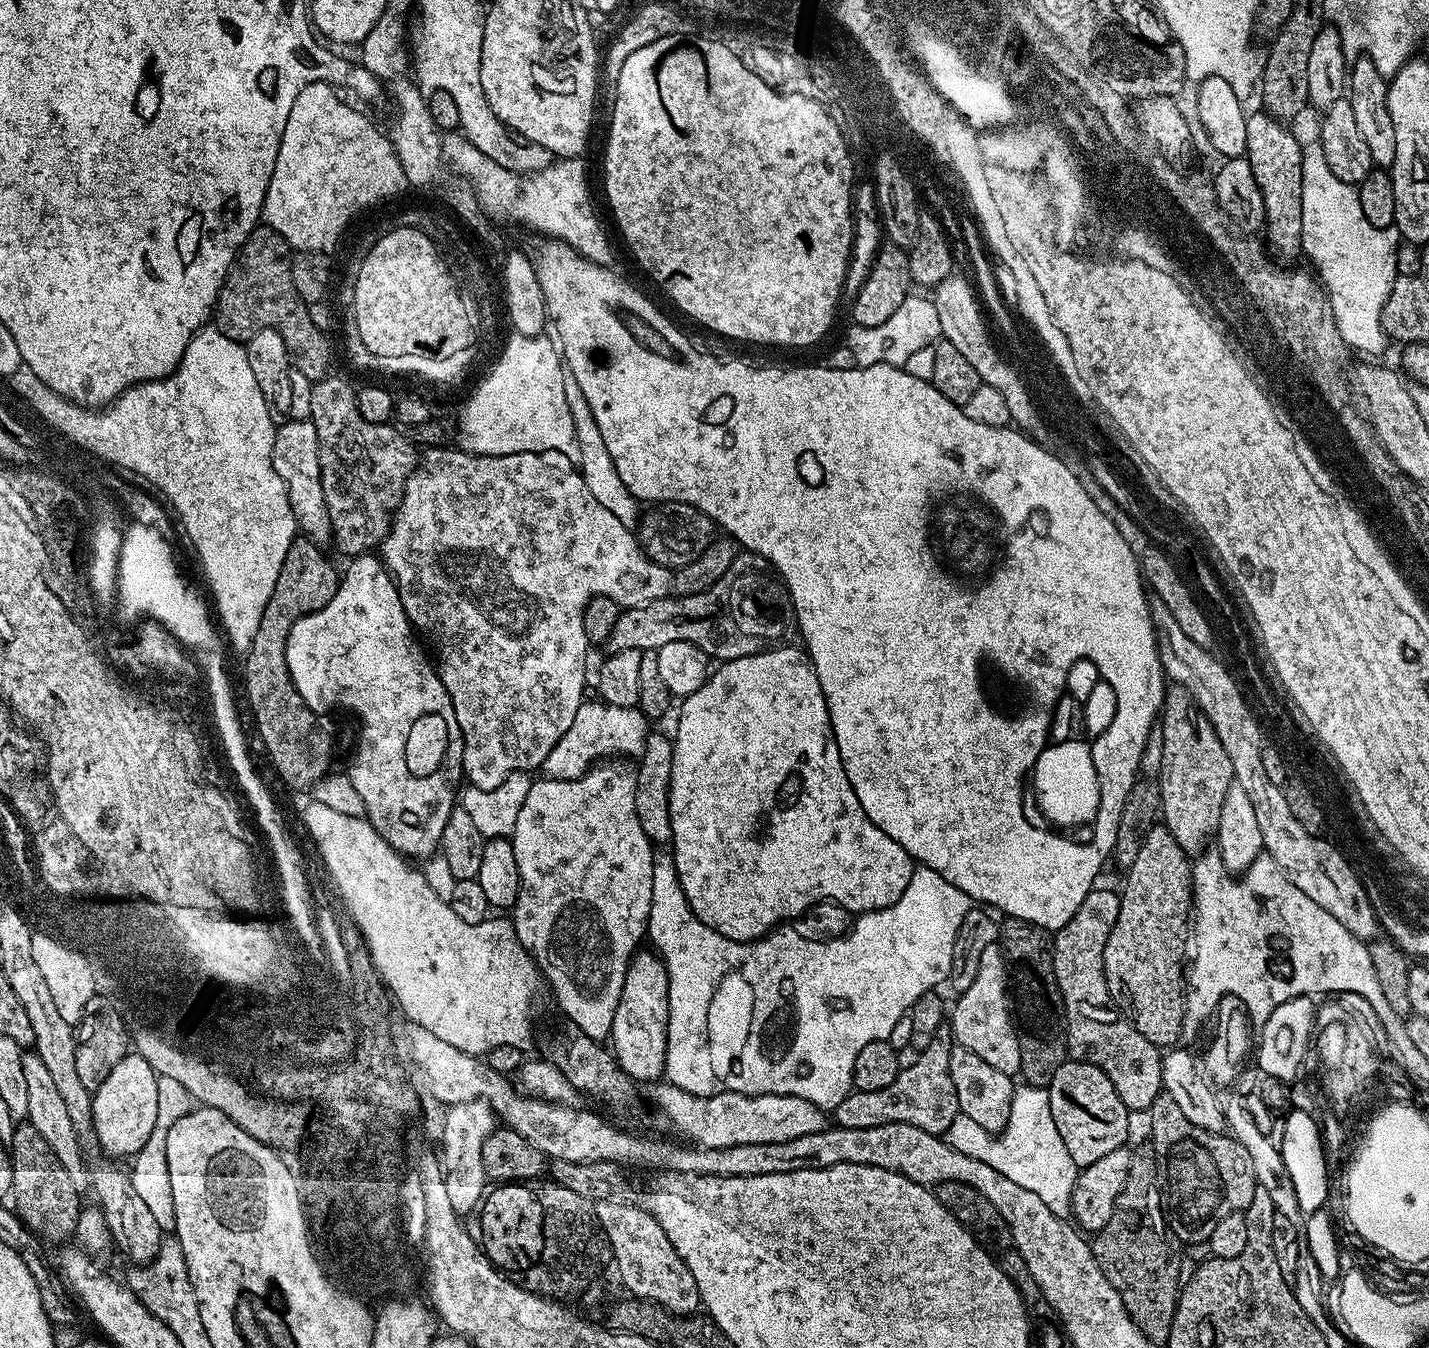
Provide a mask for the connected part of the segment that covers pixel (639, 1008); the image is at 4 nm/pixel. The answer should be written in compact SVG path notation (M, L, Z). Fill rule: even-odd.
M637 951L628 963L622 998L614 1010L610 1051L627 1076L637 1082L656 1082L664 1076L668 1049L668 975L664 961L655 951Z

